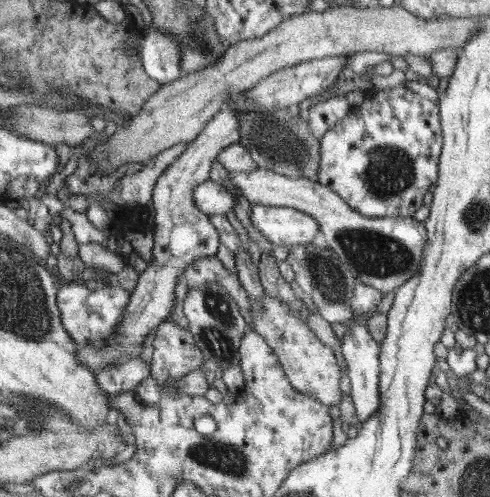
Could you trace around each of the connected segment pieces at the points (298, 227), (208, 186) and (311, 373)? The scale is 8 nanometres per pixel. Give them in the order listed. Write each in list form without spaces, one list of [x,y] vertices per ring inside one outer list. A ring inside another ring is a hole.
[[[251,205],[250,223],[259,234],[275,246],[312,243],[318,224],[295,208]]]
[[[209,178],[192,191],[196,208],[206,215],[226,215],[239,204],[239,197],[229,192],[224,185]]]
[[[268,292],[262,294],[262,300],[254,300],[250,296],[248,296],[248,300],[251,301],[250,315],[252,315],[252,323],[254,323],[254,328],[251,330],[260,333],[264,337],[264,340],[267,340],[267,343],[278,354],[279,362],[292,388],[306,396],[314,398],[314,400],[320,401],[327,407],[339,406],[340,400],[342,400],[342,391],[340,390],[341,370],[337,364],[334,350],[324,345],[316,337],[316,334],[308,327],[308,324],[300,319],[298,311],[295,312],[290,306],[284,306],[282,302],[278,302],[276,298],[272,298]]]

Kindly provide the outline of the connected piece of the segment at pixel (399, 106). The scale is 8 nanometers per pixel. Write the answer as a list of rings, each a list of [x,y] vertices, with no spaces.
[[[406,85],[368,92],[364,103],[352,107],[349,114],[324,133],[320,140],[317,181],[332,189],[350,208],[367,218],[414,217],[423,205],[424,195],[437,181],[443,148],[439,107],[430,99],[415,94]]]

